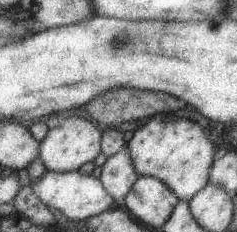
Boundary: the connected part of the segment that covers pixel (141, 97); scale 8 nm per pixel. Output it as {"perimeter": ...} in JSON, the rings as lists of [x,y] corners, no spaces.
{"perimeter":[[[141,89],[107,91],[83,107],[89,118],[105,126],[119,126],[123,122],[154,117],[157,113],[174,114],[183,108],[187,108],[187,104],[169,93]]]}

